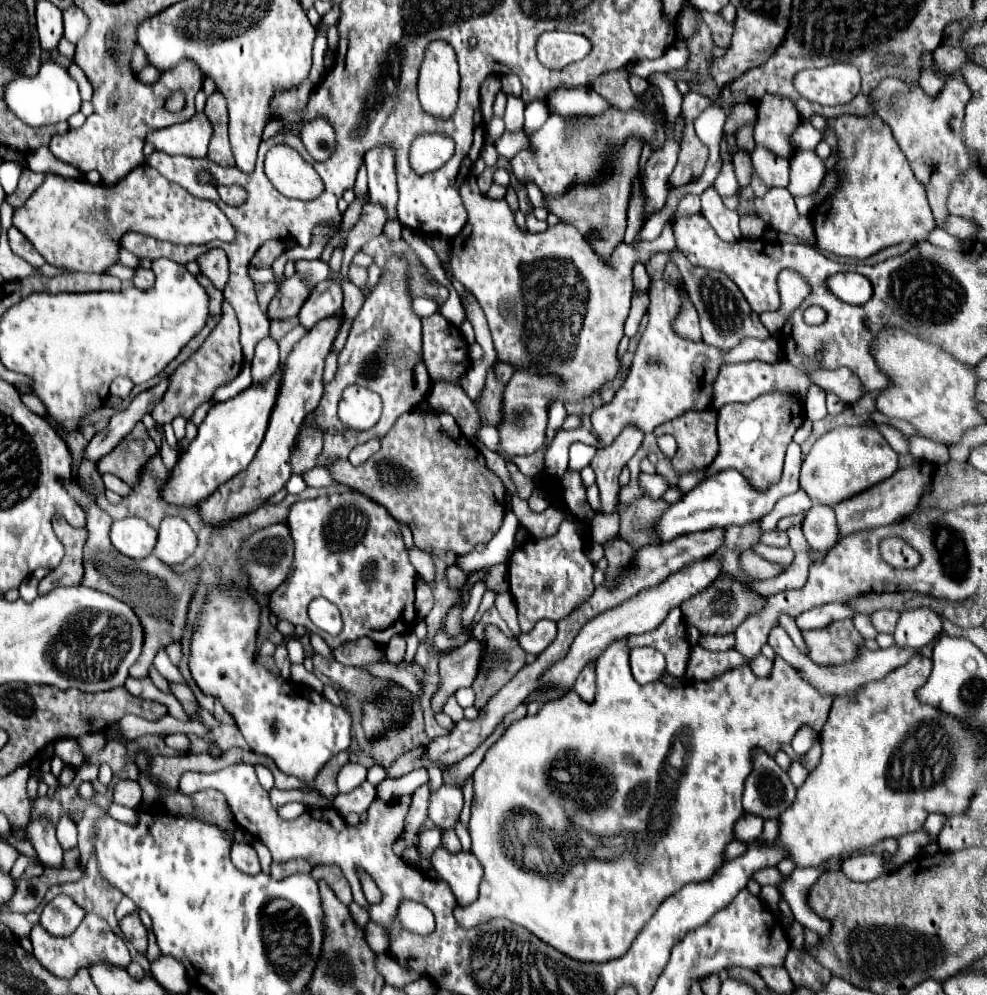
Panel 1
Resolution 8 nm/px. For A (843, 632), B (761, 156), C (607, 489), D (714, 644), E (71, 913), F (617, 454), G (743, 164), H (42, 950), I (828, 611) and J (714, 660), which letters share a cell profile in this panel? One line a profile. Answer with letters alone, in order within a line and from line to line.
A
B
C F
D
E
G
H
I
J

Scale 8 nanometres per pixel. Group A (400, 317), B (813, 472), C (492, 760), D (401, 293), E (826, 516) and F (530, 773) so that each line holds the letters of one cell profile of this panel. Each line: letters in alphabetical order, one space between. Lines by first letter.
A D
B
C F
E

